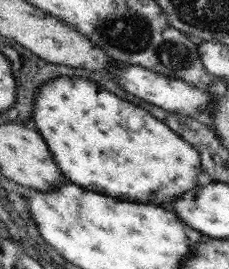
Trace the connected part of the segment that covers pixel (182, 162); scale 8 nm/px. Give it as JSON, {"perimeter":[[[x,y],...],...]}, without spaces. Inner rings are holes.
{"perimeter":[[[57,77],[43,83],[33,99],[33,121],[63,175],[83,189],[131,203],[169,203],[175,195],[197,185],[201,163],[197,151],[189,143],[175,135],[165,123],[151,117],[145,109],[113,95],[111,91],[99,89],[89,79]]]}

